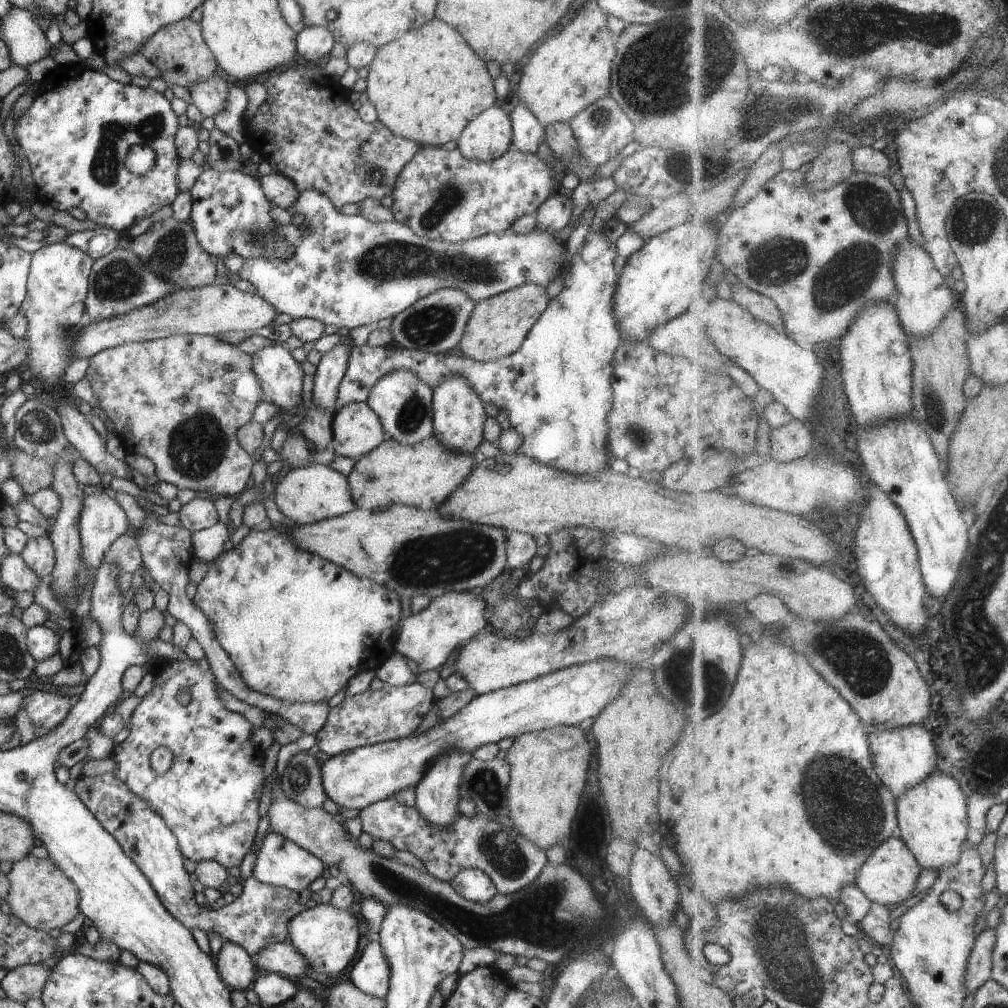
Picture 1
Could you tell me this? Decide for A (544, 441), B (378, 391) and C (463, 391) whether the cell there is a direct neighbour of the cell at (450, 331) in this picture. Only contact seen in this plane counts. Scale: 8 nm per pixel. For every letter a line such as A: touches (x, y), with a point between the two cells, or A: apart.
A: touches (420, 350)
B: apart
C: apart

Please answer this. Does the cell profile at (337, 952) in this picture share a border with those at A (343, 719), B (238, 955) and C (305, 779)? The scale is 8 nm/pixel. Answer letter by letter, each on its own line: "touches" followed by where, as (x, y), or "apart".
A: apart
B: apart
C: apart

